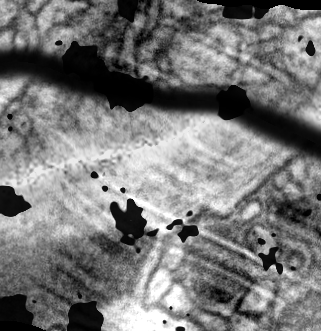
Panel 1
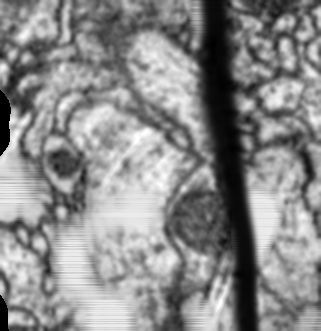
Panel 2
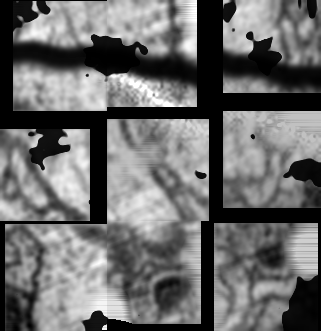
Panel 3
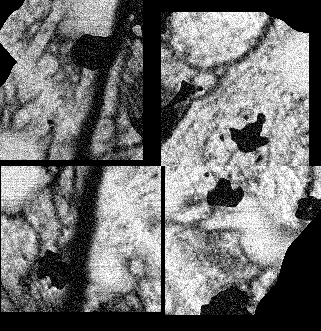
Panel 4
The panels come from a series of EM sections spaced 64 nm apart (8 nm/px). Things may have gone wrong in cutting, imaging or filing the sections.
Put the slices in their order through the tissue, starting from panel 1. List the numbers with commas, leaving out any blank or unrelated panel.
1, 4, 2, 3

